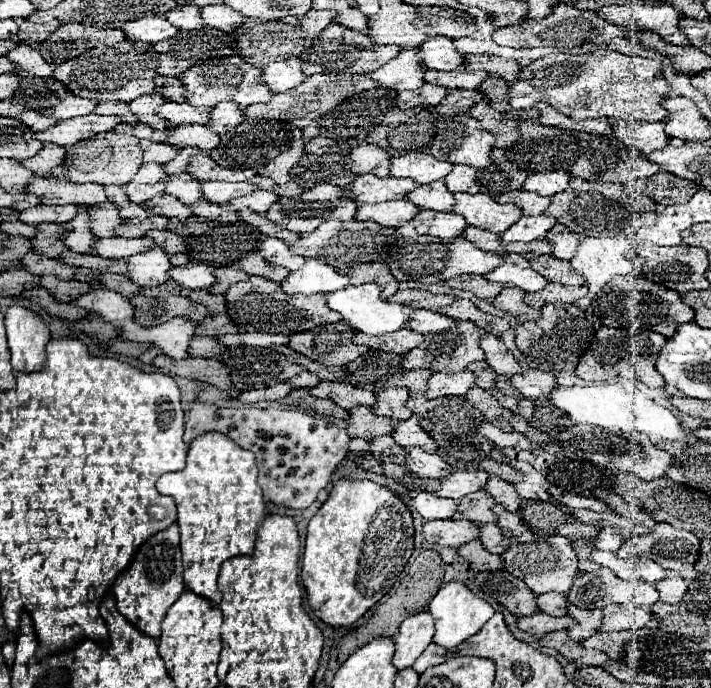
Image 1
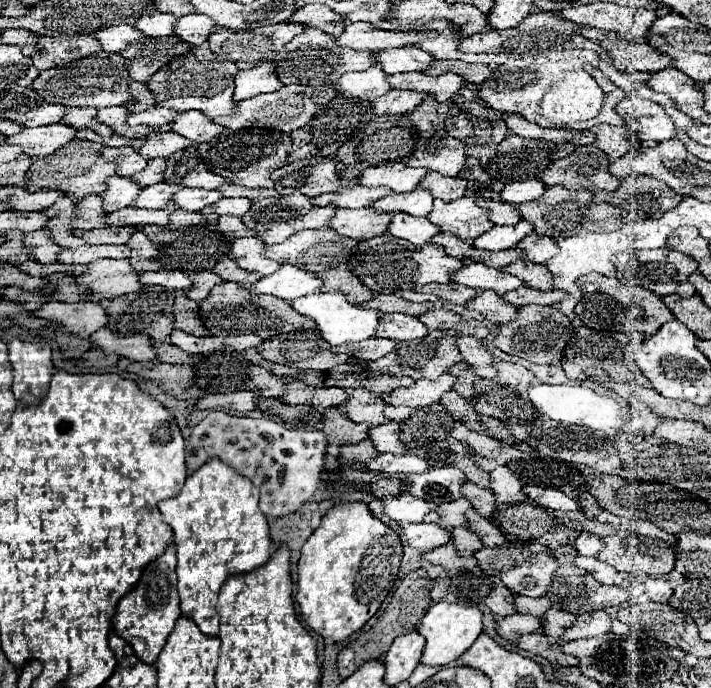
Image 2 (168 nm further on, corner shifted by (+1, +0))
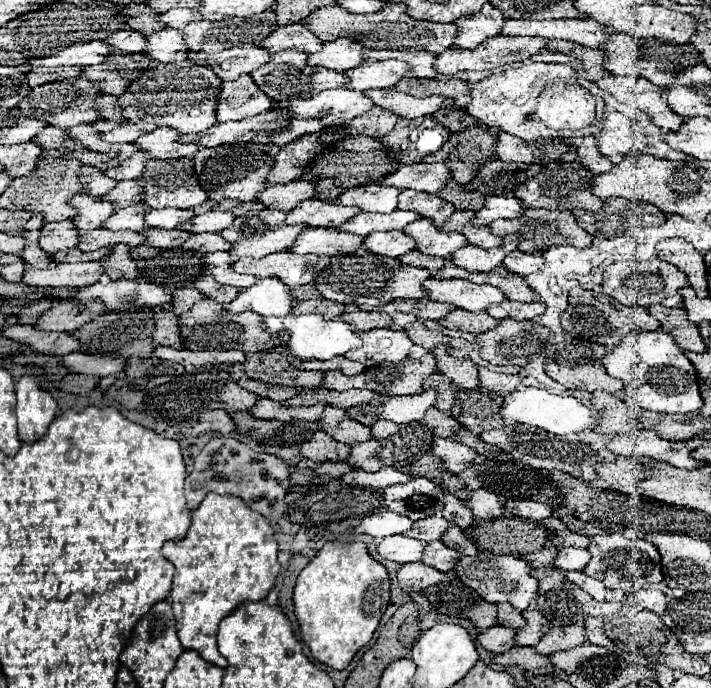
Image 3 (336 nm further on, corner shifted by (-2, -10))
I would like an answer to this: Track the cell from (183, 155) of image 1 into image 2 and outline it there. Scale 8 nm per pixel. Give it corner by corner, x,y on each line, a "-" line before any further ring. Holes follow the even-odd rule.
165,158
151,160
143,172
139,172
139,174
133,176
133,180
135,180
139,186
143,186
143,188
149,186
149,184
161,182
161,180
163,180
163,174
165,174
165,164
167,164

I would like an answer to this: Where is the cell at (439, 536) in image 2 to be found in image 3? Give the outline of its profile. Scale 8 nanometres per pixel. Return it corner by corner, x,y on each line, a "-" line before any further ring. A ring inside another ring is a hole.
388,536
376,544
376,550
386,560
392,560
398,564
408,564
408,562
416,562
422,558
424,542
406,538
406,536

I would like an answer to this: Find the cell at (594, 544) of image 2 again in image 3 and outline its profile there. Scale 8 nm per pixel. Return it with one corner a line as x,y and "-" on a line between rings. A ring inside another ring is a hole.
562,548
556,556
552,566
558,570
582,570
590,562
588,550
582,548

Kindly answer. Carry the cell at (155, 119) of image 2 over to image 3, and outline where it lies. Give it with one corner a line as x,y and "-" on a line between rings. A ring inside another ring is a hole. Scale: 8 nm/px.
124,122
120,126
116,126
114,130
110,132
104,132
102,138
106,142
132,142
134,136
140,136
142,132
146,132
146,124
130,124
130,122

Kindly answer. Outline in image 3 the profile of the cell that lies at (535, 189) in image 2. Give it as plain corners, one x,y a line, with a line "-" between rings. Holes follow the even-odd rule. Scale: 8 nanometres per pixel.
488,196
484,206
476,212
474,224
480,226
490,226
494,220
500,218
516,218
522,214
522,204
516,198
506,198
506,196

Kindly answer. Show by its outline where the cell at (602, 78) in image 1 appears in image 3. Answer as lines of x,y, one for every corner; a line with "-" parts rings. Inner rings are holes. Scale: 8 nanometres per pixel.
534,62
492,74
472,84
470,102
464,108
488,128
500,128
526,142
538,138
590,136
600,132
604,118
604,100
588,94
576,82
576,70
570,64

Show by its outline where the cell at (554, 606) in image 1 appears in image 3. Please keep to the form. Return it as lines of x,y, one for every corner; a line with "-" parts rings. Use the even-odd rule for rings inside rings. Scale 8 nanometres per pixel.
498,604
498,624
516,630
516,628
522,628
526,624
526,620
510,604

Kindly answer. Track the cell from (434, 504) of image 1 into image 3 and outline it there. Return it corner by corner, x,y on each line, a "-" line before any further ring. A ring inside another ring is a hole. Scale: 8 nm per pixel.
374,510
354,528
356,534
370,534
372,538
386,538
392,534
402,534
412,526
412,520
390,510

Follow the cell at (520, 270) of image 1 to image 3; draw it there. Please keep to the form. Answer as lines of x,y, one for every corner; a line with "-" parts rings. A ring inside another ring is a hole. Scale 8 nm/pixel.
424,280
424,290
434,302
446,302
454,308
480,312
490,304
500,304
504,294
488,284
474,284
470,280

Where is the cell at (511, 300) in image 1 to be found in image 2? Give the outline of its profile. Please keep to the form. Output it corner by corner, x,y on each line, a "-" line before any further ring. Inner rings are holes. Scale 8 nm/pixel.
483,290
483,292
479,292
467,304
467,308
481,312
491,322
509,322
509,320
517,318
517,310
519,310
517,306
511,306
509,302
505,302
503,296
497,294
495,290

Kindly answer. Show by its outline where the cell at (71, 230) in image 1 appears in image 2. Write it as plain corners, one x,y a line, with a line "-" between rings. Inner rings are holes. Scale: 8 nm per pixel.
43,228
37,232
31,232
25,236
23,244
29,248
29,254
35,256
37,262
49,264
49,262
57,262
57,254
63,250
53,238
51,238
51,230

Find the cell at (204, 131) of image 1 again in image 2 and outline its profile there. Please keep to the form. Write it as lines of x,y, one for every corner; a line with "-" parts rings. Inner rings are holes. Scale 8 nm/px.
163,130
163,132
153,132
147,136
145,146
139,150
145,158
169,158
169,154
175,154
177,150
185,148
197,148
197,142
189,142
189,138
181,138
179,134
173,134
173,130

